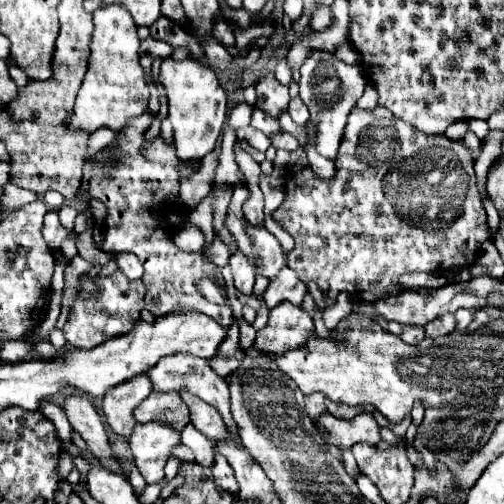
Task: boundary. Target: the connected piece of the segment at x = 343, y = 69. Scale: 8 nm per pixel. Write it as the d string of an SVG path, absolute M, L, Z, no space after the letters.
M311 50L307 60L301 66L301 100L307 104L309 112L311 112L311 120L315 122L315 132L317 136L335 136L335 154L331 152L331 148L323 142L317 144L317 150L321 156L325 158L335 158L337 156L337 148L339 142L343 138L343 128L347 122L349 112L353 110L353 106L357 104L357 100L363 94L367 80L363 76L363 70L359 70L359 66L349 66L345 62L341 62L335 52L327 52L327 50Z

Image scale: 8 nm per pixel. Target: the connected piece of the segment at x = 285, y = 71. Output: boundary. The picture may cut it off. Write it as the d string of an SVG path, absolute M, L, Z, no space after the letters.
M281 60L277 66L275 66L275 78L281 82L281 84L289 84L293 78L291 78L291 70L289 70L289 66L287 66L287 62L285 60Z

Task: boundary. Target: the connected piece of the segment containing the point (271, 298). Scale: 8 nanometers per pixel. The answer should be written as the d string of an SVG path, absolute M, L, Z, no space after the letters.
M283 268L267 286L263 298L265 304L269 308L275 308L281 302L291 302L295 306L299 306L303 302L303 296L307 294L307 286L303 286L303 282L299 282L297 274L291 268Z

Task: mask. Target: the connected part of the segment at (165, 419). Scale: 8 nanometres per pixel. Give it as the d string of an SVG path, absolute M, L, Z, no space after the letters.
M155 390L135 408L137 422L161 422L177 430L183 430L183 426L189 422L189 410L185 402L181 400L179 392L169 394L155 394Z

